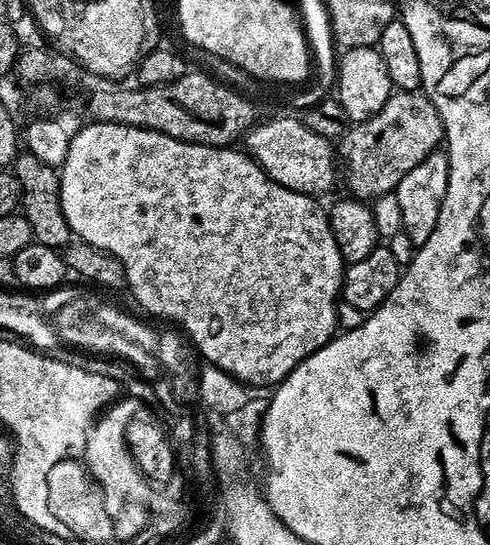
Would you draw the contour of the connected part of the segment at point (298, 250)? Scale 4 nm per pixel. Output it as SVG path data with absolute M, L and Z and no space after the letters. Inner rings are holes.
M93 119L90 120L89 123L90 125L83 126L81 130L78 128L76 132L74 132L73 138L71 139L71 147L67 150L67 159L59 167L59 172L61 174L61 210L69 224L70 234L72 234L74 238L91 243L95 247L99 247L103 251L107 251L111 255L115 255L119 258L122 267L125 268L125 284L128 292L133 292L134 299L137 300L147 312L154 313L157 317L166 317L167 320L174 321L174 323L169 323L179 327L180 332L191 342L192 348L196 350L198 354L201 352L202 355L206 357L204 360L208 362L208 364L221 368L223 372L227 372L231 376L237 377L238 380L244 381L246 384L254 387L261 387L261 385L269 385L268 387L276 386L278 383L284 381L285 376L288 375L296 365L303 363L303 359L307 359L315 351L322 349L328 341L333 340L339 329L337 309L339 298L341 297L341 283L345 279L346 263L343 258L341 258L339 243L335 243L335 235L329 226L329 214L323 208L323 205L321 209L320 203L317 202L320 200L318 200L316 196L300 193L299 191L291 191L287 187L275 183L262 171L261 166L249 156L248 152L242 151L240 148L237 150L237 147L221 148L219 146L193 145L191 142L180 141L177 138L172 138L171 135L160 133L157 130L144 129L143 127L129 126L117 122L103 122Z

